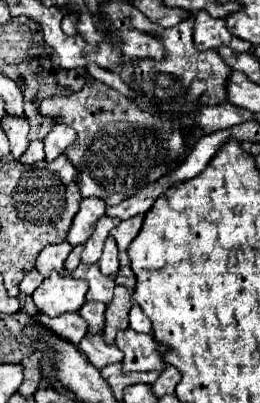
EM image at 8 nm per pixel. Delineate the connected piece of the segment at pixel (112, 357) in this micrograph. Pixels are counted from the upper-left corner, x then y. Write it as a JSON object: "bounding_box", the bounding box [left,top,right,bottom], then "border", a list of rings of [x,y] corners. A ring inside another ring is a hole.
{"bounding_box":[78,334,124,370],"border":[[[86,334],[84,340],[78,344],[78,350],[80,350],[80,352],[86,356],[86,360],[88,360],[92,366],[96,366],[98,370],[102,370],[102,368],[108,366],[108,364],[120,362],[122,356],[124,356],[124,354],[120,352],[120,348],[104,344],[102,334],[96,334],[96,336]]]}

